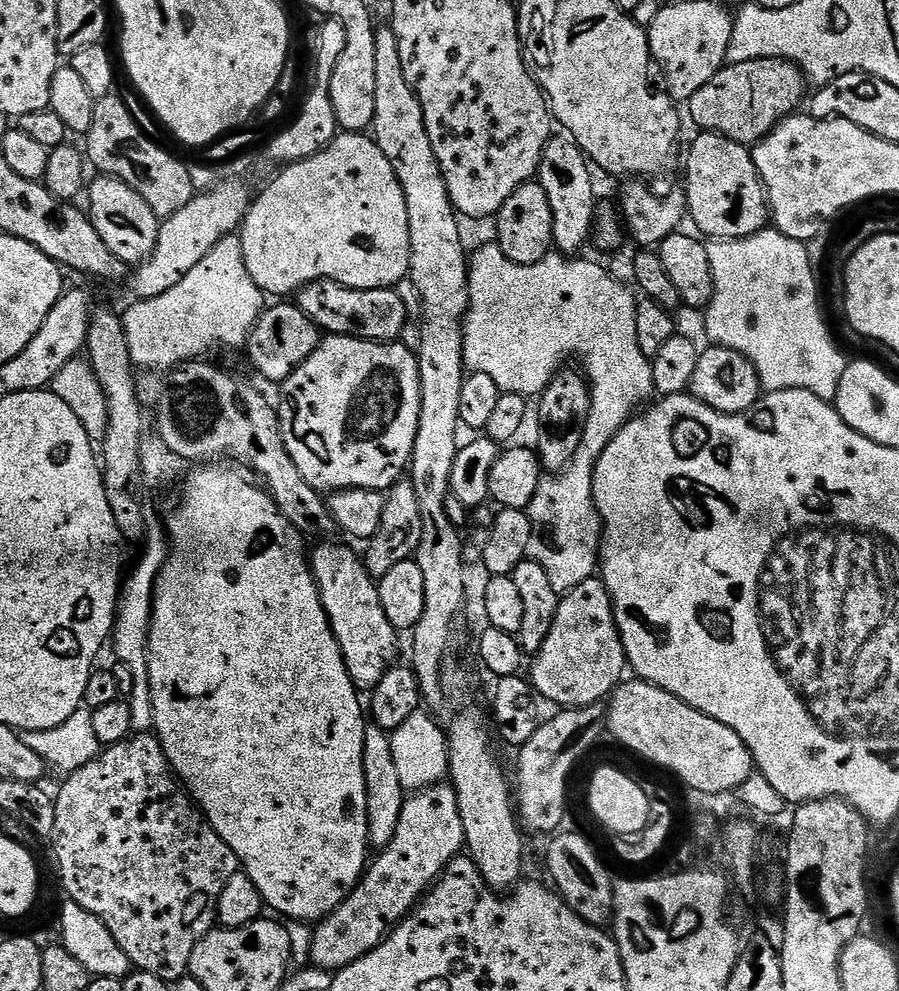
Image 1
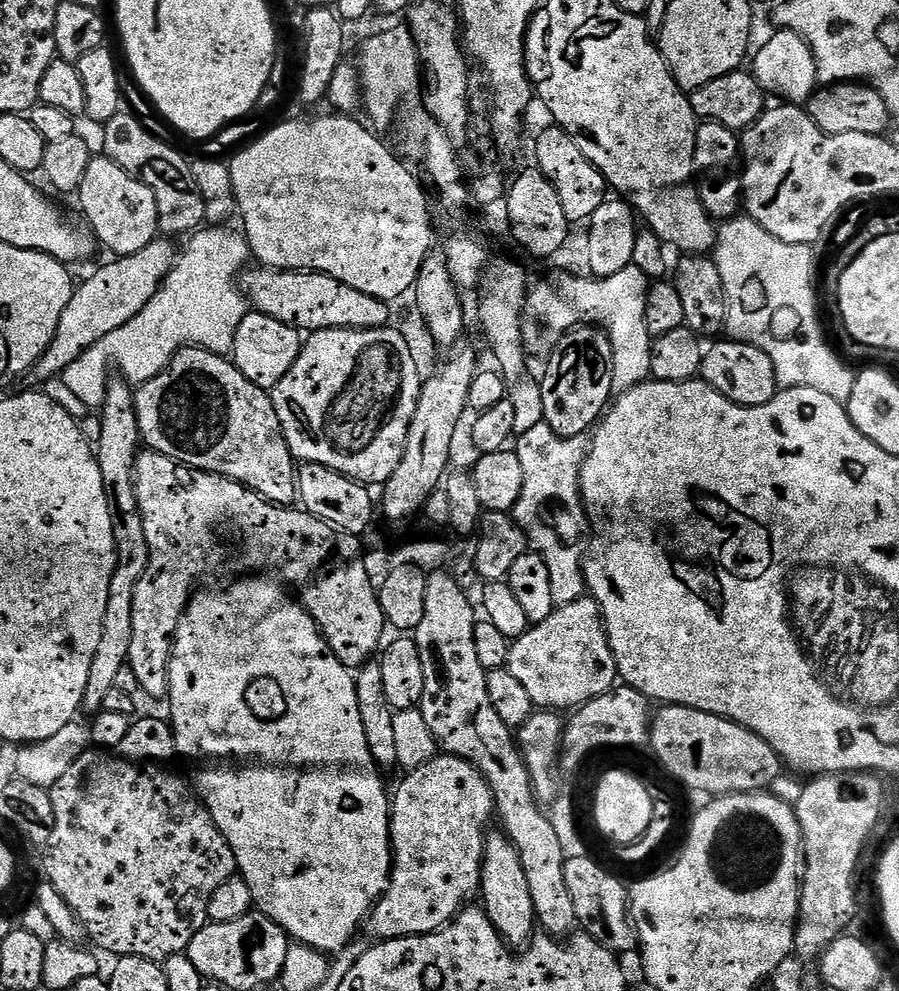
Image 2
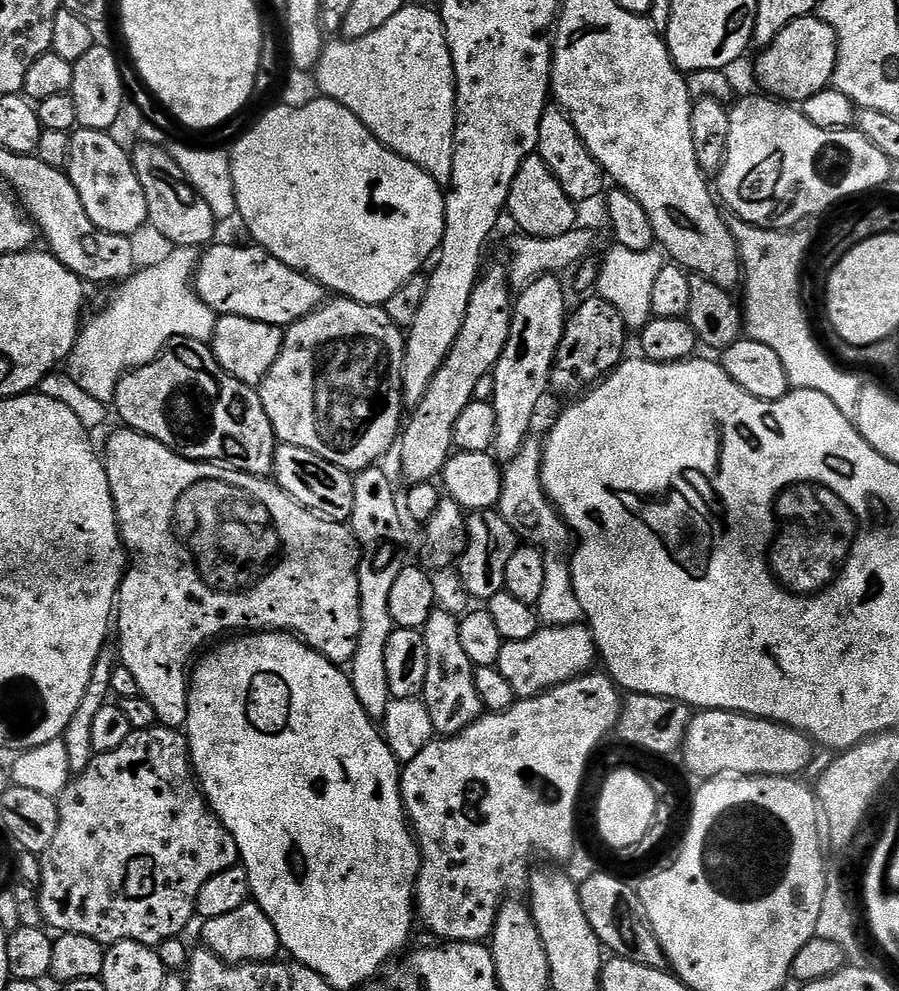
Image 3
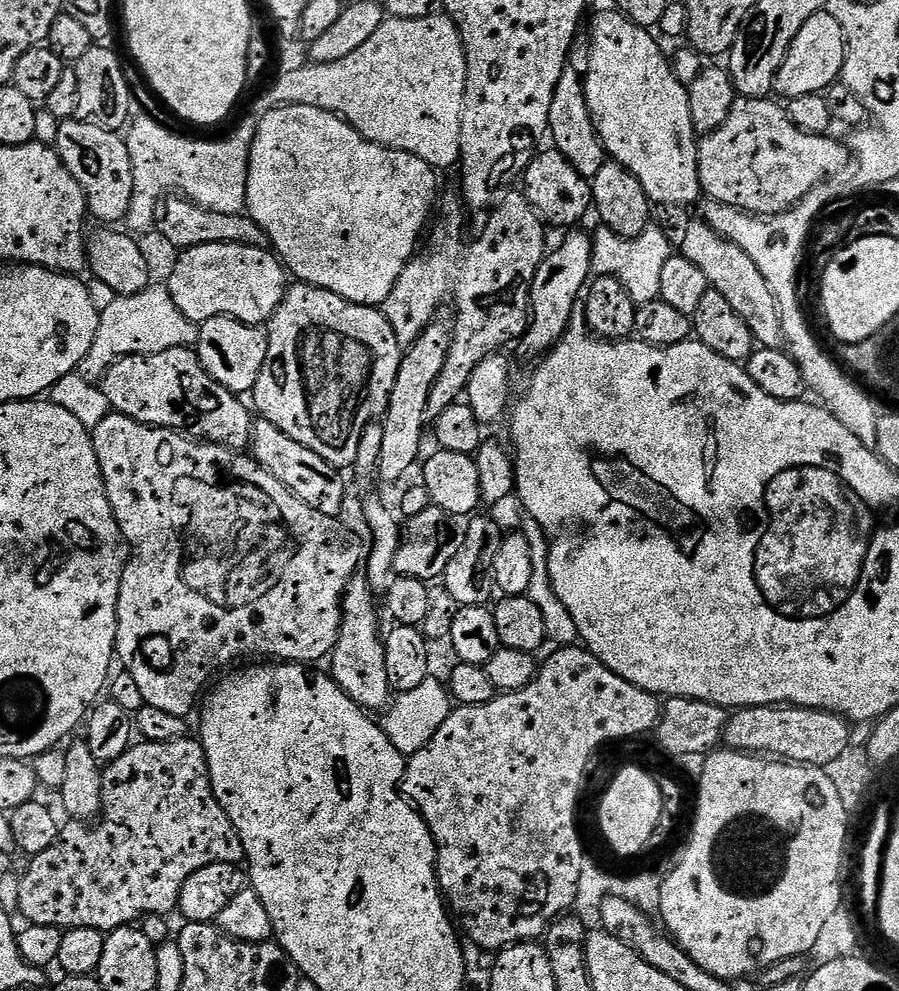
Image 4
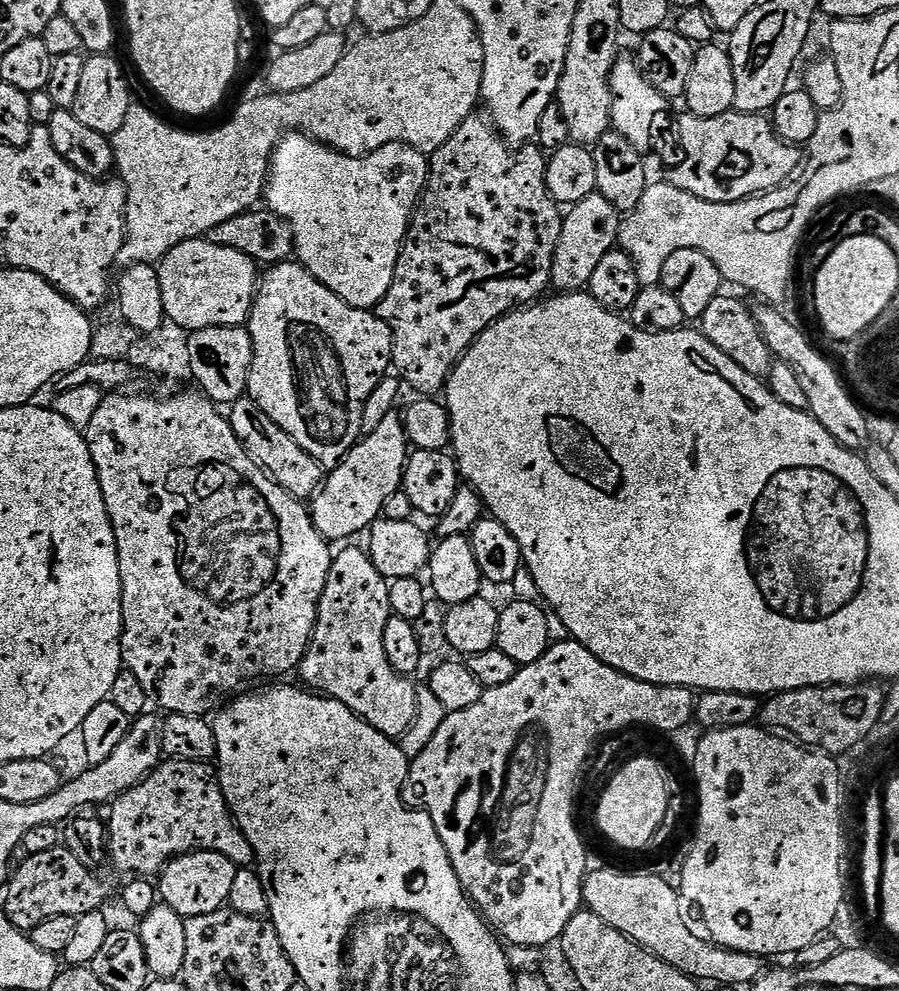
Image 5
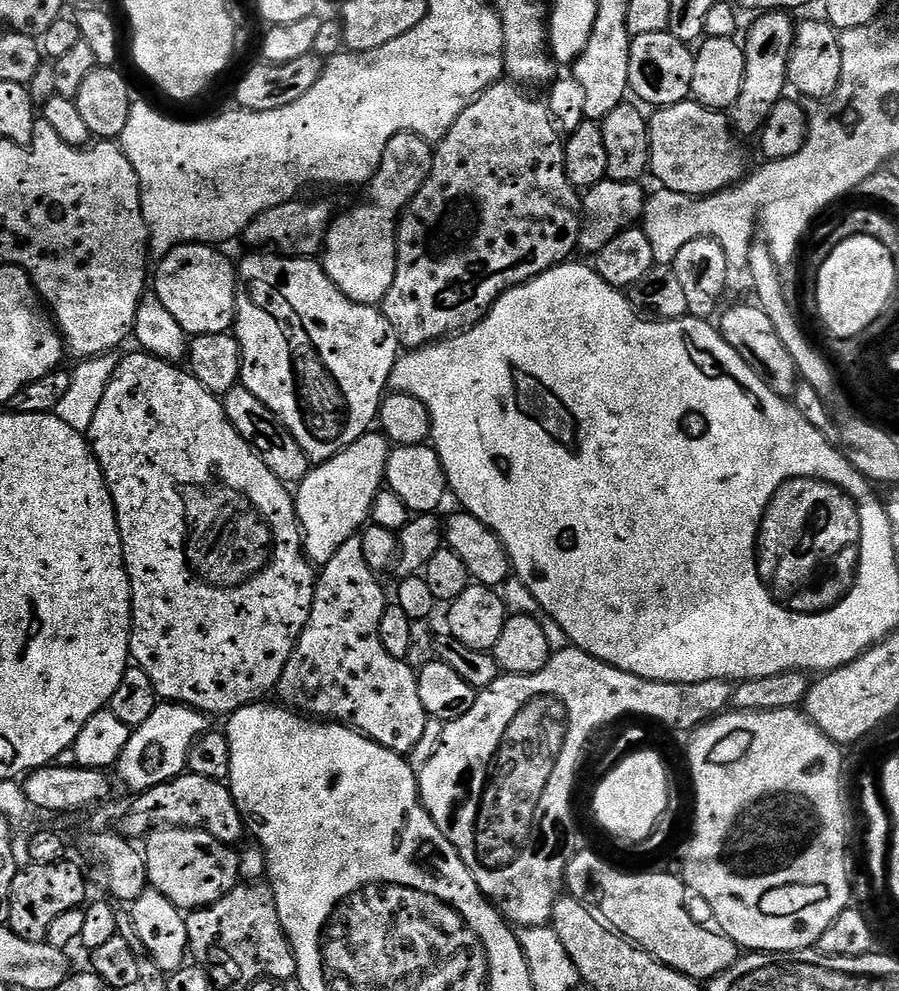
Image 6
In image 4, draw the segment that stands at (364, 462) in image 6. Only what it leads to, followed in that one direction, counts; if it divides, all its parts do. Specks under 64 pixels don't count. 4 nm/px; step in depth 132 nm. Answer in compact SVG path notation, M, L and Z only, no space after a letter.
M437 318L426 326L426 330L414 343L401 355L398 366L398 378L394 378L394 390L388 399L388 411L382 420L380 433L380 451L378 453L378 476L384 480L400 480L412 468L416 459L419 461L420 443L424 440L424 420L429 419L428 399L434 382L438 382L438 374L442 374L442 366L446 366L446 358L450 354L452 345L453 325L448 324L443 318Z

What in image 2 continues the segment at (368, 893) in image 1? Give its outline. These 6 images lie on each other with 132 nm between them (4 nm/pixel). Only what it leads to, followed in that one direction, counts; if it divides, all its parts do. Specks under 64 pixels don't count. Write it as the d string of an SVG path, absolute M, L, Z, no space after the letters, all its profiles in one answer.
M438 754L433 758L431 762L428 764L423 764L421 768L414 768L411 769L407 773L408 776L405 778L404 781L401 782L400 785L397 786L397 788L394 788L394 795L391 797L390 803L392 805L392 883L388 889L387 892L384 893L383 896L380 897L379 900L376 902L375 908L372 909L372 911L368 915L368 919L366 921L366 932L368 928L368 932L370 935L373 936L373 941L376 942L383 942L385 940L404 940L407 936L425 936L426 934L430 934L431 932L438 932L440 929L445 928L447 924L451 924L453 920L456 919L457 916L460 915L462 909L469 903L468 900L471 898L471 896L475 897L477 893L479 893L480 890L480 875L482 874L482 862L484 861L484 842L485 839L490 831L490 825L488 823L493 823L494 820L494 813L496 810L496 803L494 802L494 798L492 797L492 791L490 790L490 786L486 782L486 778L480 773L476 767L474 767L473 764L470 762L466 762L462 758L458 758L457 756L450 756L447 754Z

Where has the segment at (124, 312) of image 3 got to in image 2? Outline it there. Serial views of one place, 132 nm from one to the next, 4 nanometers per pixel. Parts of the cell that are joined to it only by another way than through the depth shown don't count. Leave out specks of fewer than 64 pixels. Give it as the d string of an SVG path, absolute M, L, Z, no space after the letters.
M204 226L199 230L191 233L187 237L186 243L188 245L185 248L179 249L178 255L172 265L170 274L162 282L162 286L154 294L154 298L150 298L150 302L146 302L146 306L142 306L142 310L138 314L134 314L134 318L130 318L130 322L126 322L126 326L118 326L118 330L110 330L110 334L106 334L106 338L102 338L98 342L94 342L94 346L90 346L85 352L78 358L74 358L74 362L70 362L70 366L66 366L66 370L62 373L62 381L64 380L64 388L77 400L80 404L85 404L88 408L96 408L95 410L103 409L104 395L108 389L108 381L110 379L110 373L112 364L117 368L119 375L123 379L127 380L129 384L133 386L139 386L150 382L150 378L154 378L160 372L164 371L164 367L175 358L177 352L182 348L189 346L195 346L198 348L205 348L208 352L213 352L222 357L227 357L232 351L234 346L234 334L238 334L238 326L242 326L242 318L250 311L250 305L240 290L239 277L241 272L244 271L246 265L250 260L250 253L248 251L248 237L244 235L243 231L232 229L232 226Z

